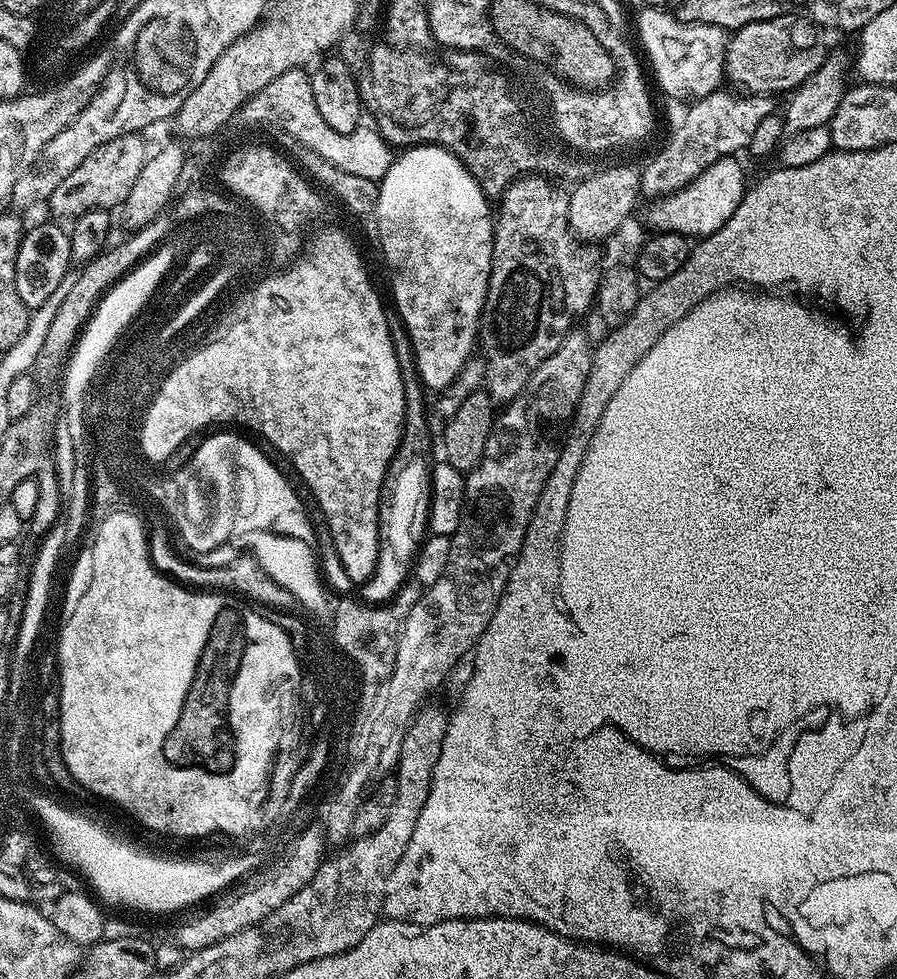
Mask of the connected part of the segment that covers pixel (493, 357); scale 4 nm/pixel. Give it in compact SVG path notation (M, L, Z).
M529 174L521 176L520 179L514 181L504 195L499 197L500 212L494 216L494 231L492 234L492 269L490 270L490 278L488 279L488 293L484 299L484 311L480 313L480 326L478 329L478 352L485 362L485 378L483 387L489 396L496 402L507 402L513 400L518 393L526 386L526 382L530 378L530 374L534 374L534 370L538 370L538 366L542 366L542 362L546 362L546 358L550 358L550 354L554 354L554 350L558 350L558 346L562 346L562 342L566 338L568 332L573 331L577 327L576 319L579 316L587 314L588 310L595 305L596 292L599 290L599 282L602 273L602 265L600 266L600 256L595 252L593 245L588 242L581 242L572 235L568 228L568 192L563 187L557 186L549 177L543 174Z

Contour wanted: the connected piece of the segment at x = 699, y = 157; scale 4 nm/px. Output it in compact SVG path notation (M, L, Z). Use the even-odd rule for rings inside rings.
M717 90L701 100L687 105L688 113L672 132L668 145L649 162L643 165L640 174L640 191L645 197L659 198L682 190L706 166L718 162L723 156L736 156L742 146L747 146L754 135L754 129L762 118L777 111L776 104L768 94L737 94L735 91ZM740 95L740 96L735 96Z

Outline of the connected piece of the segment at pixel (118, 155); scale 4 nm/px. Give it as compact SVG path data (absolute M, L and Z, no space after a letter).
M124 132L121 136L98 146L82 162L82 166L78 166L74 174L68 175L62 186L58 186L58 190L54 190L54 194L48 197L47 207L52 207L56 216L75 218L94 208L112 210L115 204L116 207L123 205L130 190L134 190L134 182L138 182L138 174L146 159L142 137L143 135L135 132Z

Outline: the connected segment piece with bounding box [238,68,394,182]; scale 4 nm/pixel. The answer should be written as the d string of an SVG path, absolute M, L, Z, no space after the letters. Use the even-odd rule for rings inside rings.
M304 68L286 70L286 74L274 78L270 86L262 86L262 90L258 90L258 94L254 94L240 108L238 120L244 124L269 124L272 128L281 128L285 137L304 145L309 152L317 152L326 158L326 162L346 170L348 174L359 174L362 178L377 182L386 174L386 170L390 170L394 159L394 148L379 131L357 130L350 134L338 134L334 126L326 124L314 102L311 75Z

